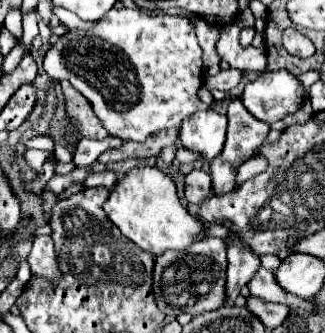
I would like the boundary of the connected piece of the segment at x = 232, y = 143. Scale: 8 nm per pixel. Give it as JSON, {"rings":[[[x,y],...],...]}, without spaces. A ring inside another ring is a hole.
{"rings":[[[233,98],[229,102],[229,110],[227,110],[227,118],[229,118],[229,128],[227,128],[227,140],[225,140],[225,146],[221,150],[221,154],[217,158],[213,158],[211,162],[211,178],[213,178],[213,188],[217,194],[227,194],[233,190],[233,184],[235,184],[235,174],[237,174],[237,168],[251,156],[255,156],[257,148],[265,142],[271,126],[265,124],[265,122],[257,122],[257,118],[253,118],[241,98]]]}

